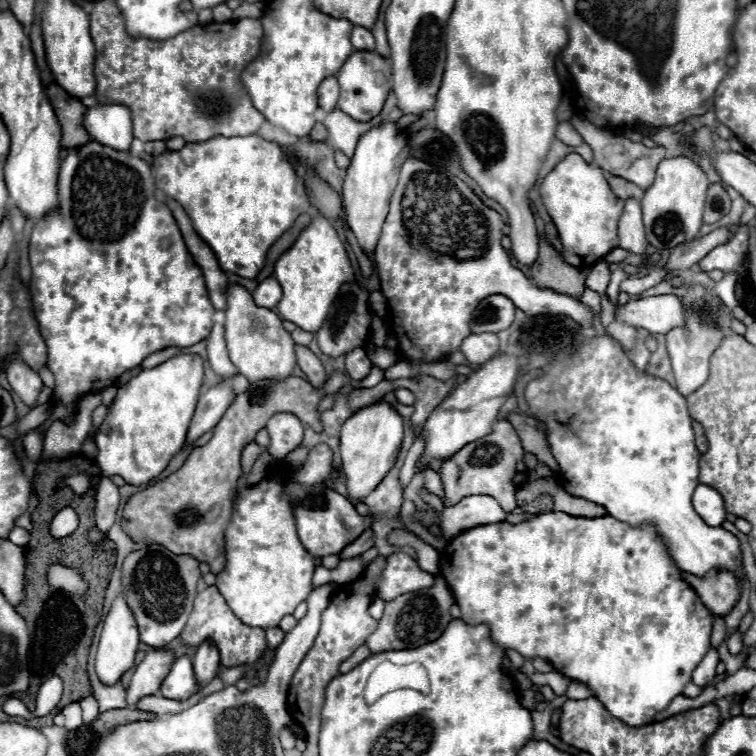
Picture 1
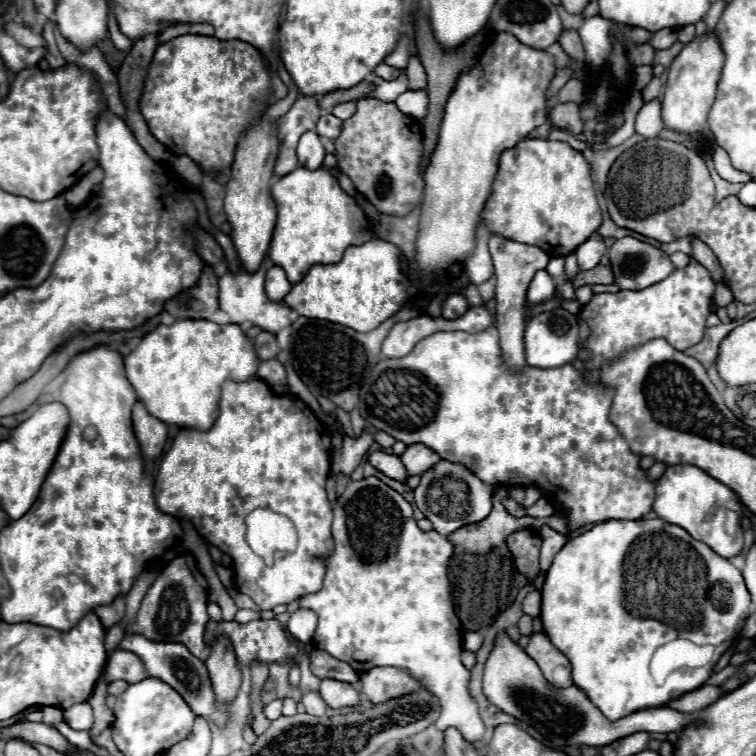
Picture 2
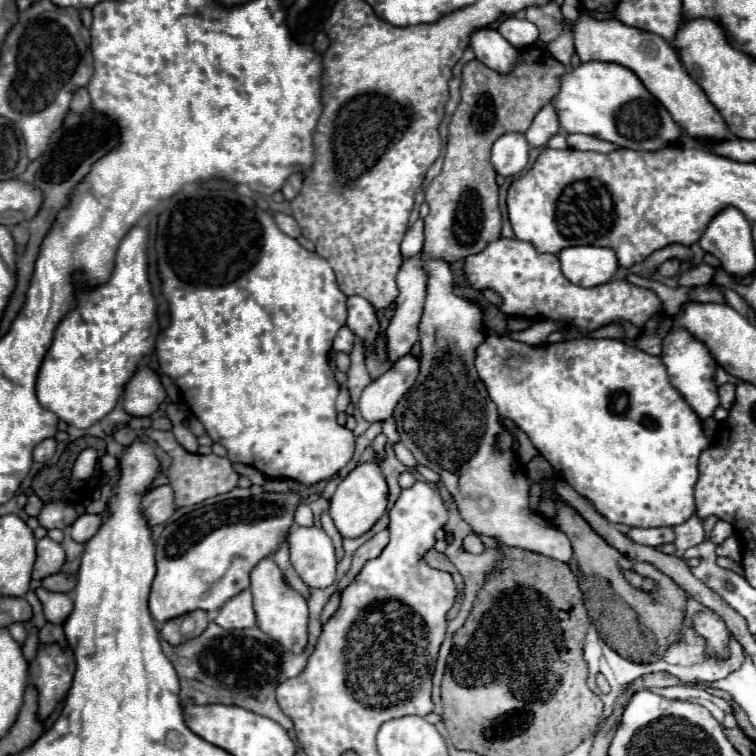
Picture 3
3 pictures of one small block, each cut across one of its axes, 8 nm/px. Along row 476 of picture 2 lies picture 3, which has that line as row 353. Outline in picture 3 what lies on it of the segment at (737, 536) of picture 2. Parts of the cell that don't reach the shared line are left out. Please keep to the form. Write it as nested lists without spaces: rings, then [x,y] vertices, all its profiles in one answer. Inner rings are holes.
[[[676,328],[664,336],[660,358],[668,370],[670,384],[682,394],[686,404],[696,412],[696,416],[702,422],[708,420],[720,404],[718,402],[718,386],[714,382],[714,374],[716,374],[718,364],[716,364],[714,356],[710,354],[710,348],[702,340],[694,338],[686,328]]]

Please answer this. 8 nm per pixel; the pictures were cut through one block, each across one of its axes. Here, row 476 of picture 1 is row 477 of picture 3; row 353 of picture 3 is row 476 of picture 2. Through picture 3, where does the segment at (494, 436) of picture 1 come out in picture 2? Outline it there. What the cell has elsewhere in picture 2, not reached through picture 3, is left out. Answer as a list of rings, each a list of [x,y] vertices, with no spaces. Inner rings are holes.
[[[442,460],[422,474],[422,480],[414,490],[414,500],[424,516],[434,524],[434,530],[446,536],[462,526],[486,518],[492,510],[492,494],[494,486],[478,480],[464,464]]]

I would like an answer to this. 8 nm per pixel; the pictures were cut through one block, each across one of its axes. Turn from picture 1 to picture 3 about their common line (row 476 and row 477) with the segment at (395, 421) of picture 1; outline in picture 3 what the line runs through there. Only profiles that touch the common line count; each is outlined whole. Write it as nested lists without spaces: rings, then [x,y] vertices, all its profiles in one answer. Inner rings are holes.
[[[376,462],[358,464],[338,484],[334,496],[330,498],[330,516],[332,516],[332,522],[338,528],[340,536],[342,538],[358,538],[358,536],[366,534],[378,522],[378,518],[386,512],[386,506],[388,506],[386,494],[388,494],[388,486],[386,486],[380,466]]]

